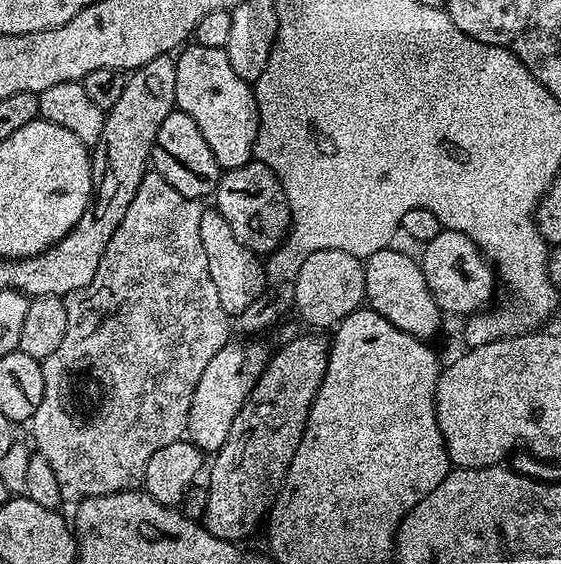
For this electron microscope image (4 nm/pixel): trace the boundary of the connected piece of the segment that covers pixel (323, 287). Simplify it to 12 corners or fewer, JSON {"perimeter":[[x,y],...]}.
{"perimeter":[[310,252],[290,287],[305,327],[361,309],[366,276],[350,252]]}

